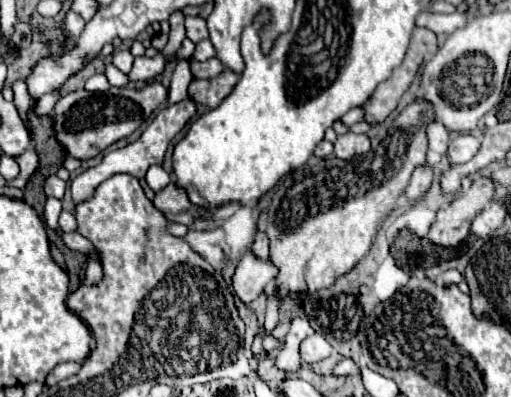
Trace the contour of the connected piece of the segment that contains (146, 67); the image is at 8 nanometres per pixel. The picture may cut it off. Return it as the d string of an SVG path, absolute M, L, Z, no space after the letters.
M162 52L156 54L154 58L146 58L146 56L136 58L132 70L128 72L128 80L130 82L148 82L148 80L158 78L160 74L164 74L166 60L168 60L168 56L164 56Z

